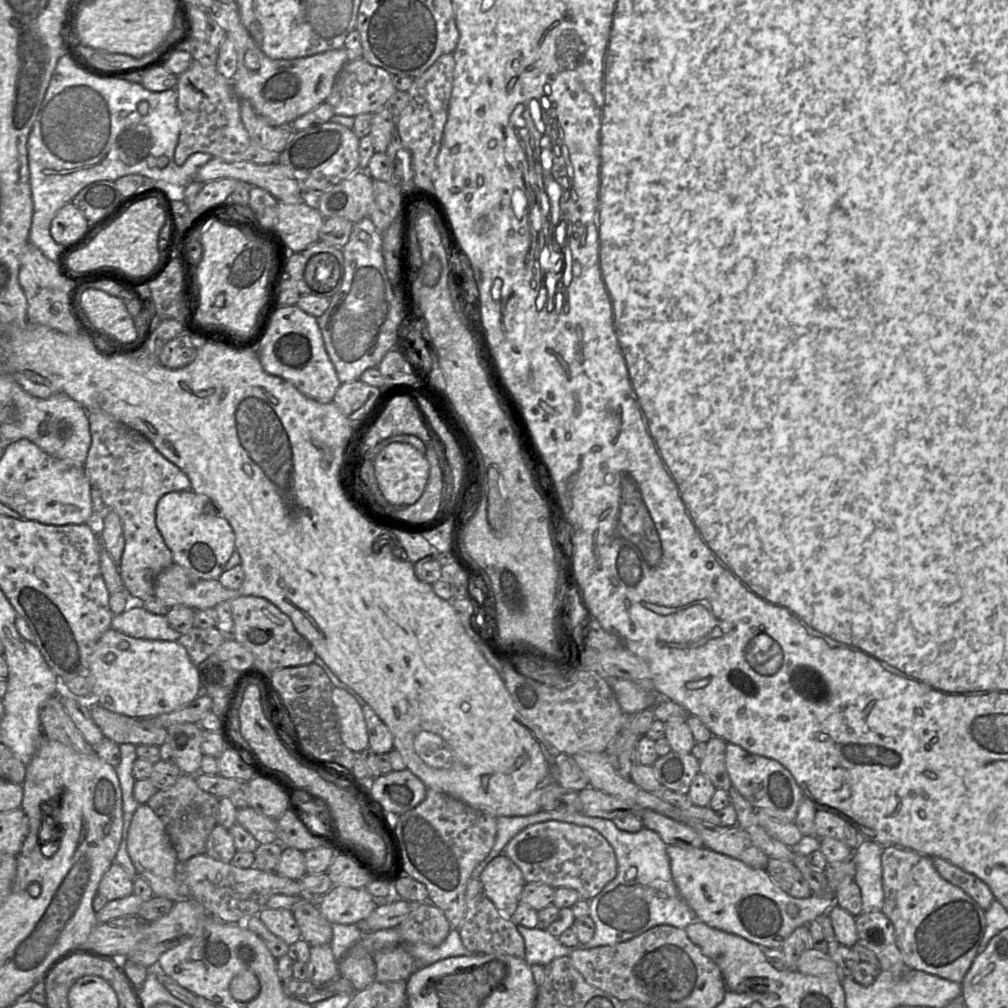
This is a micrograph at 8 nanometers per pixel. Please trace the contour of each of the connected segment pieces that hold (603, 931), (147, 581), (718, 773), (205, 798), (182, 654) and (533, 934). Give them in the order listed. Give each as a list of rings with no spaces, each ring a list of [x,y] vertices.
[[[540,810],[535,814],[523,816],[500,816],[496,819],[497,833],[495,843],[487,855],[472,872],[472,878],[478,879],[478,873],[495,857],[503,855],[506,844],[529,825],[548,820],[573,823],[597,830],[612,846],[616,861],[617,874],[590,902],[589,916],[595,923],[593,938],[584,948],[613,945],[630,940],[658,925],[666,924],[680,929],[696,921],[696,915],[679,894],[673,881],[667,845],[660,836],[643,827],[635,833],[620,830],[613,820],[590,817],[582,814],[561,813],[559,811]]]
[[[87,411],[88,413],[88,421],[89,421],[89,428],[91,434],[91,445],[84,463],[84,469],[88,475],[90,480],[91,486],[96,486],[101,493],[102,500],[106,507],[106,510],[114,511],[120,518],[122,523],[123,535],[124,535],[124,550],[118,564],[119,573],[121,579],[124,584],[125,590],[130,595],[131,599],[136,603],[144,602],[145,600],[149,599],[154,595],[154,581],[157,575],[170,564],[173,563],[172,554],[169,548],[166,546],[159,530],[157,529],[155,516],[156,516],[156,505],[159,499],[166,493],[172,491],[186,491],[191,489],[191,484],[189,478],[185,473],[183,473],[177,466],[169,462],[165,459],[150,443],[148,439],[146,439],[140,433],[131,430],[130,428],[126,427],[125,425],[119,423],[114,418],[109,416],[108,414],[101,412],[101,411]]]
[[[717,736],[710,738],[704,757],[699,760],[699,773],[708,777],[716,789],[727,792],[732,784],[725,766],[726,744]]]
[[[181,774],[174,785],[158,790],[146,802],[163,822],[178,862],[185,863],[193,856],[205,854],[207,838],[218,824],[219,800],[220,798],[199,788],[195,775]]]
[[[113,628],[96,642],[89,658],[89,674],[95,702],[132,718],[170,713],[199,696],[198,668],[177,641],[134,638]]]
[[[518,926],[525,942],[525,960],[531,965],[534,981],[539,987],[544,980],[545,965],[562,956],[569,956],[575,947],[563,945],[547,929]]]

